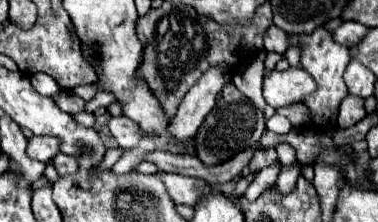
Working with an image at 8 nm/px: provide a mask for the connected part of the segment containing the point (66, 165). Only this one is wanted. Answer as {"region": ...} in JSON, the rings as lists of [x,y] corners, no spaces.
{"region":[[[58,153],[58,155],[52,159],[52,163],[54,163],[54,167],[56,167],[56,171],[58,171],[60,175],[70,175],[70,173],[74,173],[74,171],[78,169],[76,159],[74,159],[74,157],[68,157],[68,155],[64,155],[64,153]]]}

